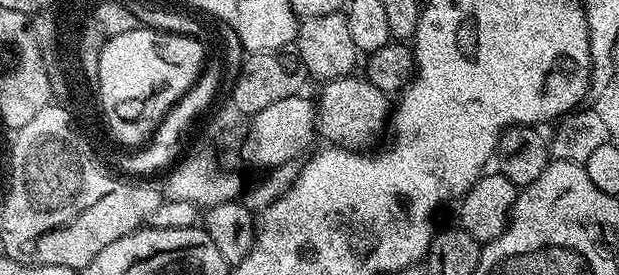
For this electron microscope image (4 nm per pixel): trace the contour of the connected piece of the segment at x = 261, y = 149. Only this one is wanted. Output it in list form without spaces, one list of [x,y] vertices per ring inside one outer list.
[[[304,94],[283,97],[283,101],[274,101],[267,105],[267,109],[252,116],[250,123],[253,124],[241,147],[241,155],[247,162],[263,169],[275,168],[292,159],[300,160],[314,146],[312,143],[317,129],[317,108],[312,98],[305,98]]]

